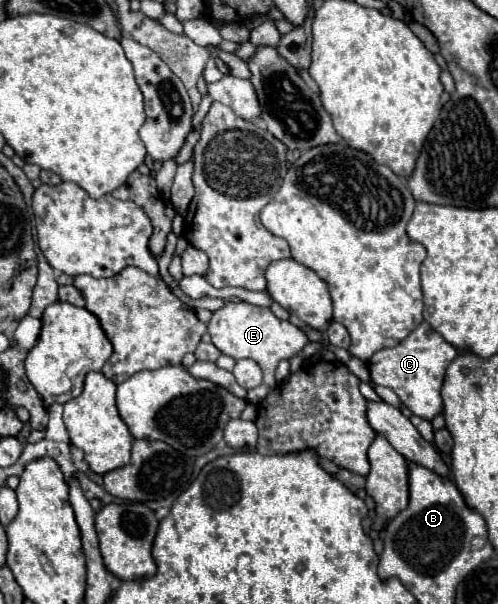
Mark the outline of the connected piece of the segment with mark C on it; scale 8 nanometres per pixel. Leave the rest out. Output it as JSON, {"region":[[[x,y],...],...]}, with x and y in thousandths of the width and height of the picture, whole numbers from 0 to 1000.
{"region":[[[849,533],[793,576],[769,576],[753,583],[741,596],[741,616],[753,636],[785,642],[833,689],[865,695],[873,685],[890,679],[882,646],[890,636],[894,609],[914,589],[918,576],[890,563],[890,556],[882,556],[882,550],[873,550],[857,533]]]}

